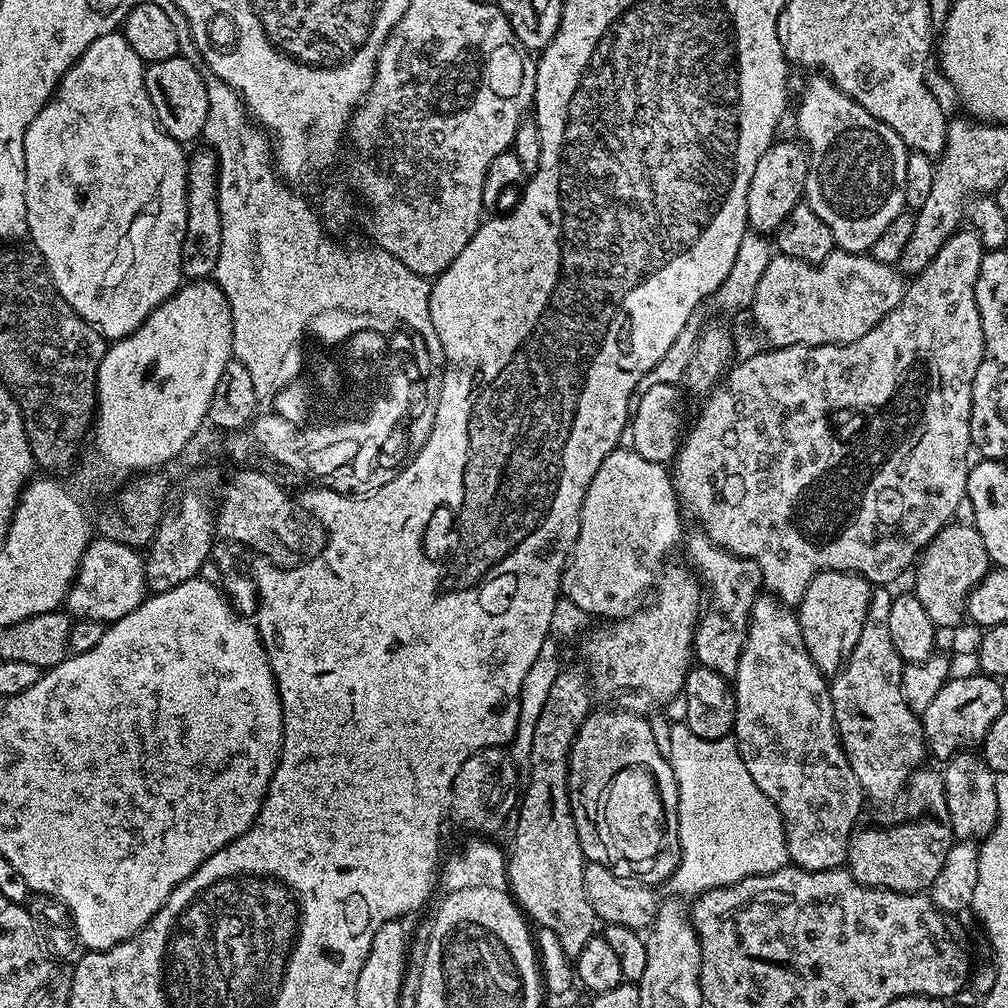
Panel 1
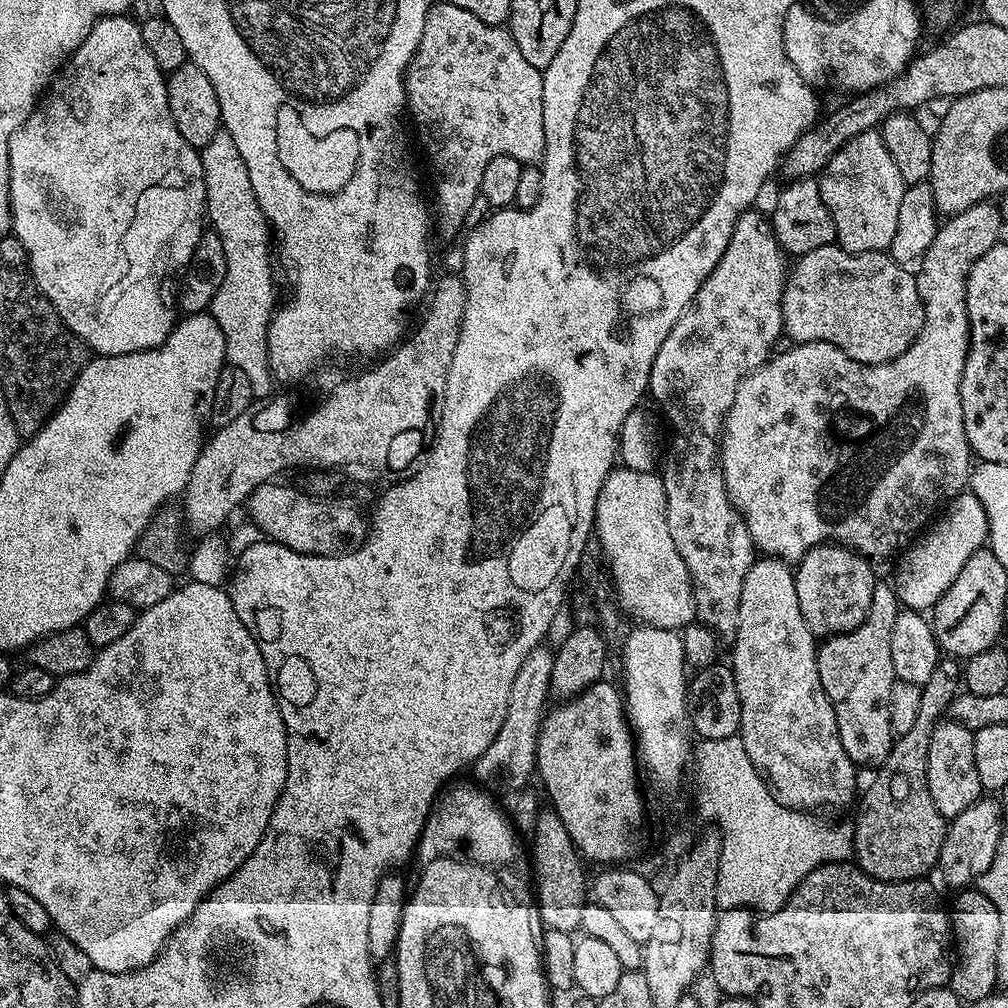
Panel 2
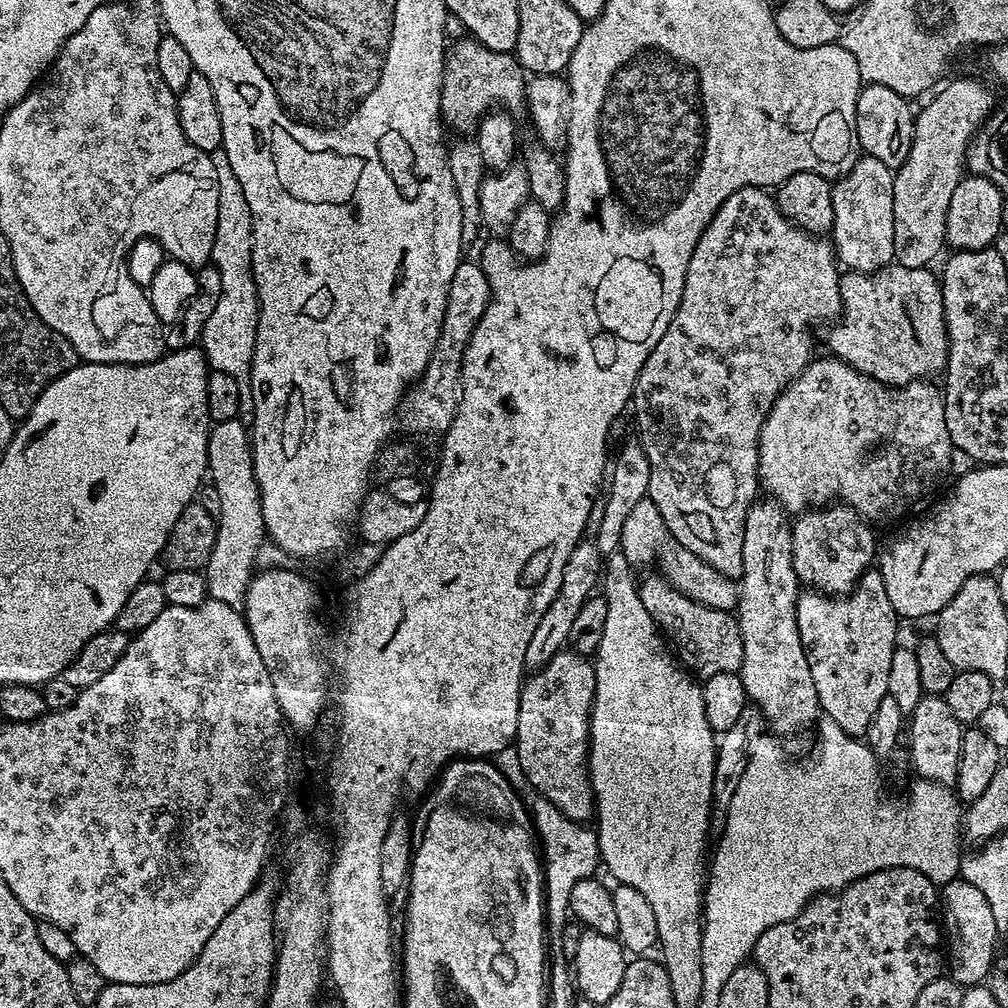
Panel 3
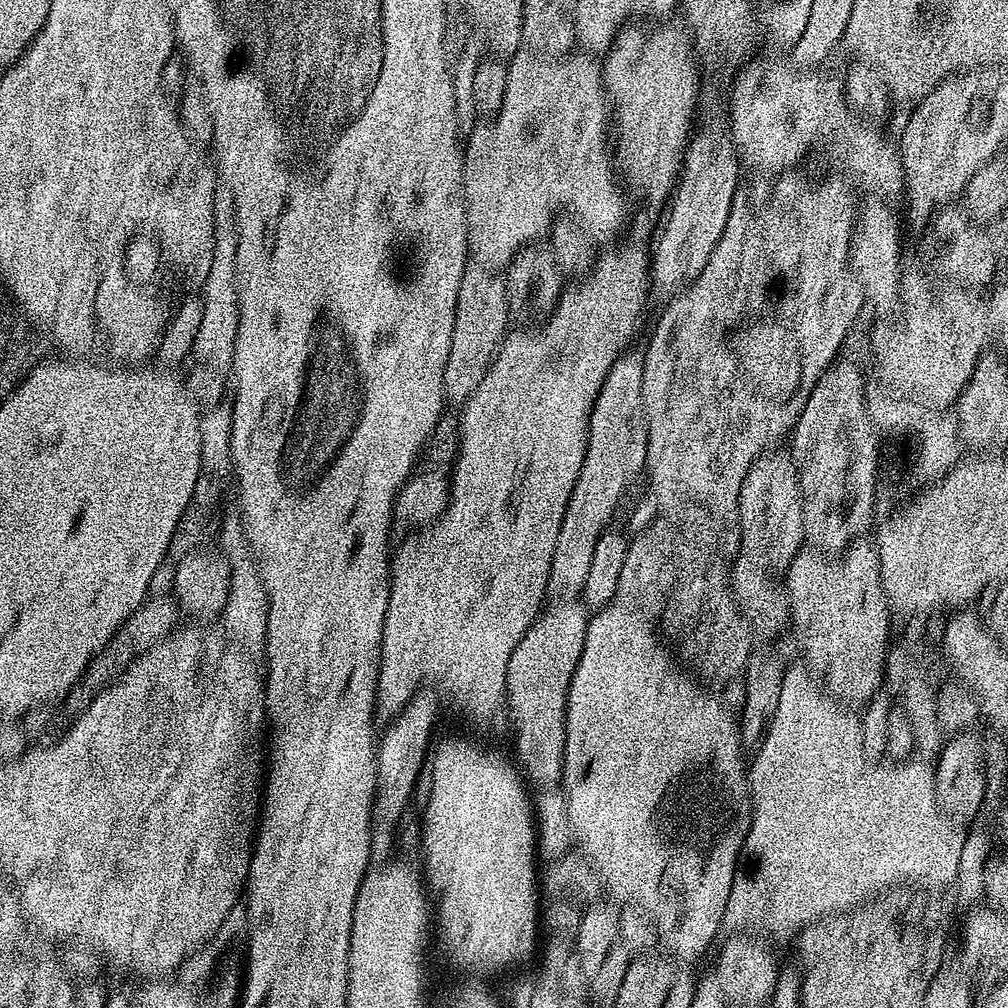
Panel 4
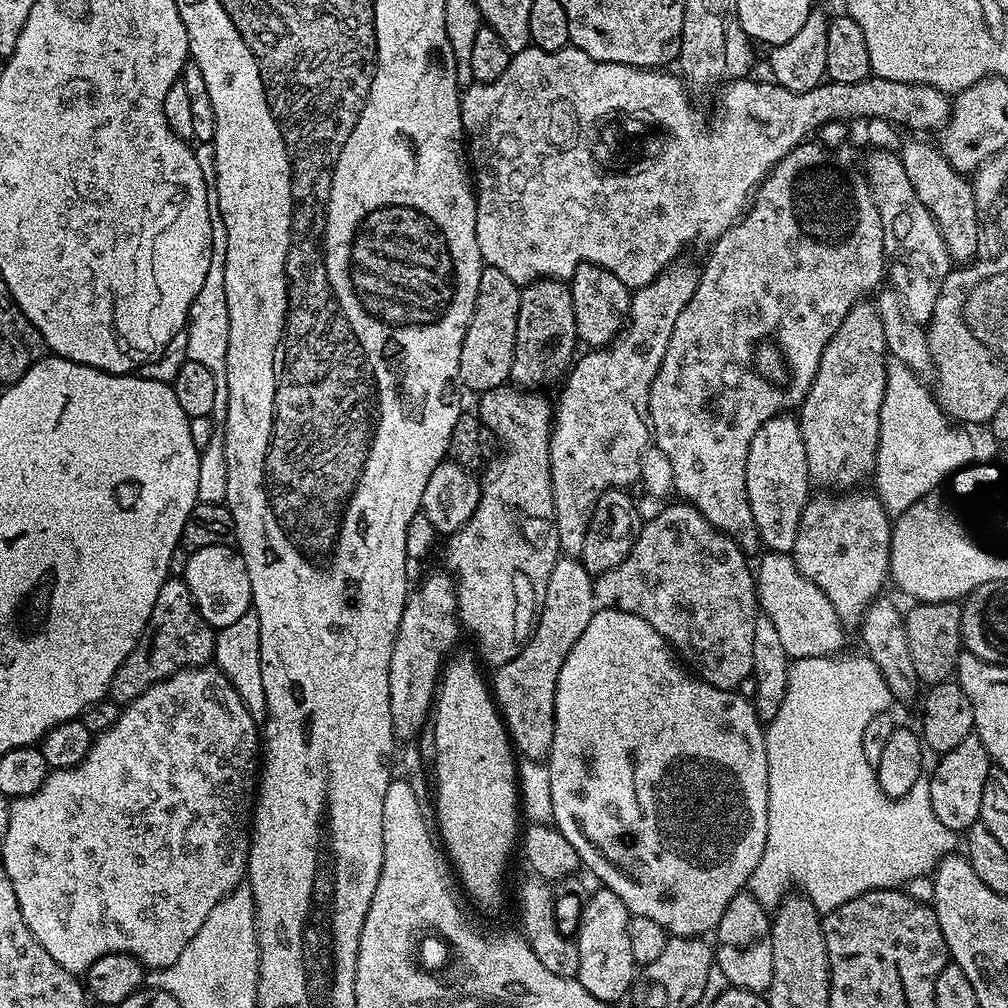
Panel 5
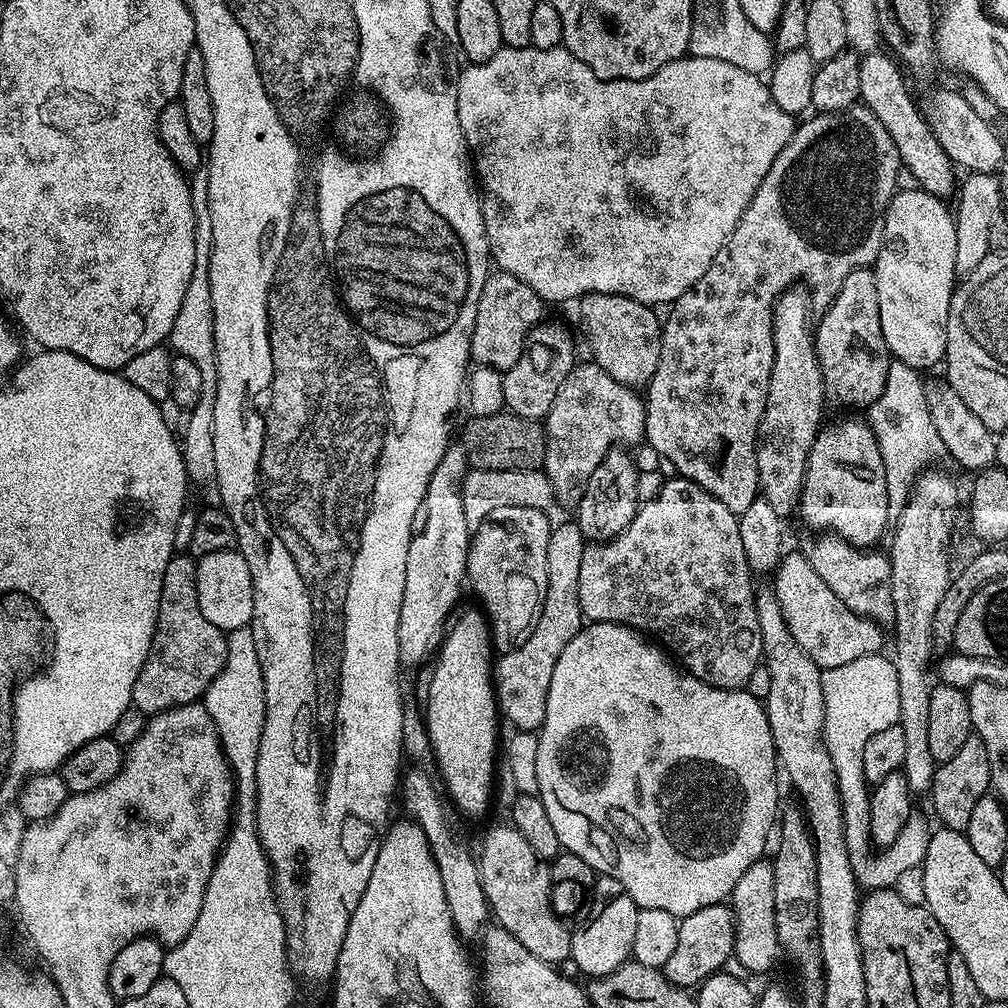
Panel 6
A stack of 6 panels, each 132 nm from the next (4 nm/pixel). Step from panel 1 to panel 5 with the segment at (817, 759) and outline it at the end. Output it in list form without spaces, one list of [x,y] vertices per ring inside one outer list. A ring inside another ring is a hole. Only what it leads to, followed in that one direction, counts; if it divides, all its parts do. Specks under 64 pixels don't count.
[[[781,414],[770,418],[754,434],[750,442],[750,454],[746,458],[746,494],[750,502],[750,514],[754,514],[754,526],[760,535],[761,545],[769,552],[791,553],[794,538],[798,538],[798,522],[804,505],[810,499],[810,481],[806,446],[802,446],[800,422],[795,415]]]

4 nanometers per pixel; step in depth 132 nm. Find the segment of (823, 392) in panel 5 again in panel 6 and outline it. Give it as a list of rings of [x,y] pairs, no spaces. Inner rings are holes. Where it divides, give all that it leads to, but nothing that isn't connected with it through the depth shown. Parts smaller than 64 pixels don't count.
[[[871,267],[856,268],[846,274],[842,290],[821,316],[814,328],[814,339],[827,403],[867,409],[882,394],[890,363],[886,338],[882,338],[875,271]]]

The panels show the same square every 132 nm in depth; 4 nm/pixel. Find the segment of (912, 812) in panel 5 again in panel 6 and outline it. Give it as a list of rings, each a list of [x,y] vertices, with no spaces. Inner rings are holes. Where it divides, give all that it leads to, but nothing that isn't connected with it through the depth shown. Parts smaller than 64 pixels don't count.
[[[884,654],[875,656],[863,656],[854,658],[854,662],[846,662],[846,666],[834,666],[821,671],[822,698],[824,699],[824,744],[828,748],[830,762],[834,764],[834,774],[840,791],[842,802],[842,814],[844,815],[844,837],[848,847],[848,857],[852,863],[853,874],[856,875],[856,883],[861,889],[875,890],[877,888],[892,888],[895,880],[900,880],[911,868],[919,869],[924,862],[926,846],[930,835],[930,827],[920,814],[914,814],[902,826],[902,834],[891,846],[877,851],[877,856],[868,853],[870,849],[870,785],[864,777],[862,770],[862,750],[866,750],[866,742],[878,730],[889,728],[900,723],[900,711],[898,710],[898,674],[896,665]]]

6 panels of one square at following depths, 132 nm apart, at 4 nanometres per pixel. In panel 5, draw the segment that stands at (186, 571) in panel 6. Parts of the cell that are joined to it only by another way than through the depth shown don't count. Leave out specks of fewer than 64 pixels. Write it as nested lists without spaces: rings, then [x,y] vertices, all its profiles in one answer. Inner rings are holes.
[[[169,578],[158,590],[158,602],[148,619],[142,638],[130,650],[126,662],[118,666],[108,696],[115,704],[127,706],[150,686],[168,680],[183,668],[198,668],[207,665],[214,657],[216,632],[200,617],[194,598],[183,578]]]

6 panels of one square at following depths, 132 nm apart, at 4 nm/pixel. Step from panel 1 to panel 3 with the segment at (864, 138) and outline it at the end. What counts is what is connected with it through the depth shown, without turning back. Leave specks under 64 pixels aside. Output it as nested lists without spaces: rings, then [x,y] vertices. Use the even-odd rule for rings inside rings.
[[[861,155],[845,175],[832,186],[834,222],[830,233],[837,261],[854,272],[876,272],[893,263],[894,182],[893,169],[882,166],[878,158]]]

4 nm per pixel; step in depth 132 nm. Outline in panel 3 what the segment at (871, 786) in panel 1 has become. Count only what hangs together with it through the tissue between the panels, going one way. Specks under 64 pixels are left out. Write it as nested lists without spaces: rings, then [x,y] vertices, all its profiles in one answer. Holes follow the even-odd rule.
[[[879,570],[864,572],[862,578],[857,580],[856,587],[846,596],[826,596],[815,590],[801,591],[796,599],[796,617],[806,662],[810,662],[810,674],[814,678],[820,712],[840,726],[846,734],[863,737],[870,726],[870,718],[874,718],[878,710],[878,702],[882,702],[882,698],[888,695],[890,658],[894,658],[894,650],[898,647],[898,617],[894,606],[890,606],[882,574]]]

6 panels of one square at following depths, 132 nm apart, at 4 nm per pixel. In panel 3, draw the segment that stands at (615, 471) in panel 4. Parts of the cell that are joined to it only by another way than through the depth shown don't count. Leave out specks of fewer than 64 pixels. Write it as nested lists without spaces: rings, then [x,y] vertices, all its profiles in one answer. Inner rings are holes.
[[[585,538],[570,550],[570,558],[566,558],[566,570],[562,570],[562,586],[556,597],[546,606],[546,614],[542,614],[534,635],[530,637],[530,646],[526,646],[525,669],[539,670],[554,658],[554,654],[565,651],[571,641],[570,626],[574,626],[574,618],[578,618],[578,610],[597,591],[602,580],[602,557],[595,539]]]

